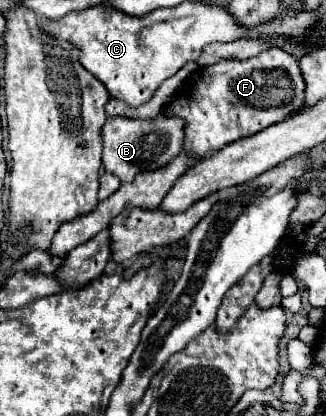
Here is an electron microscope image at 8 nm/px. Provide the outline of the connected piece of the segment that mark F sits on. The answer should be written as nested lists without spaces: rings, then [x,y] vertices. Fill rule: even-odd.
[[[271,48],[249,60],[219,60],[213,66],[199,68],[177,88],[175,98],[165,106],[165,114],[185,120],[183,152],[201,160],[225,144],[285,120],[303,106],[303,88],[297,60],[279,48]]]

